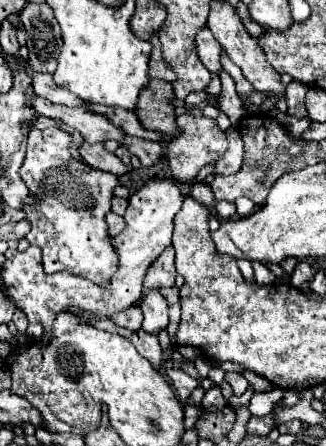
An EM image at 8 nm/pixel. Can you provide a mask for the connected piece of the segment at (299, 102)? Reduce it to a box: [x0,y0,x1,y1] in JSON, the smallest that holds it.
[285,80,309,118]

